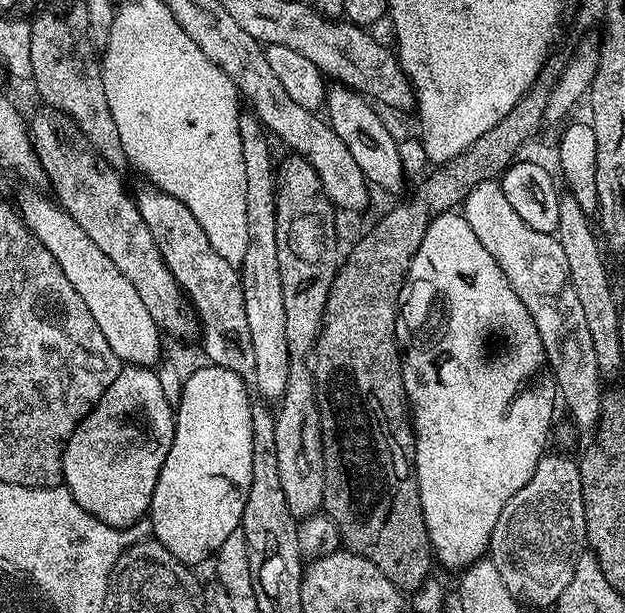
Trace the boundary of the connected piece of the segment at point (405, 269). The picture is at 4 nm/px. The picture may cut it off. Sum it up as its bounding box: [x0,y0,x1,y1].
[312,53,566,592]

